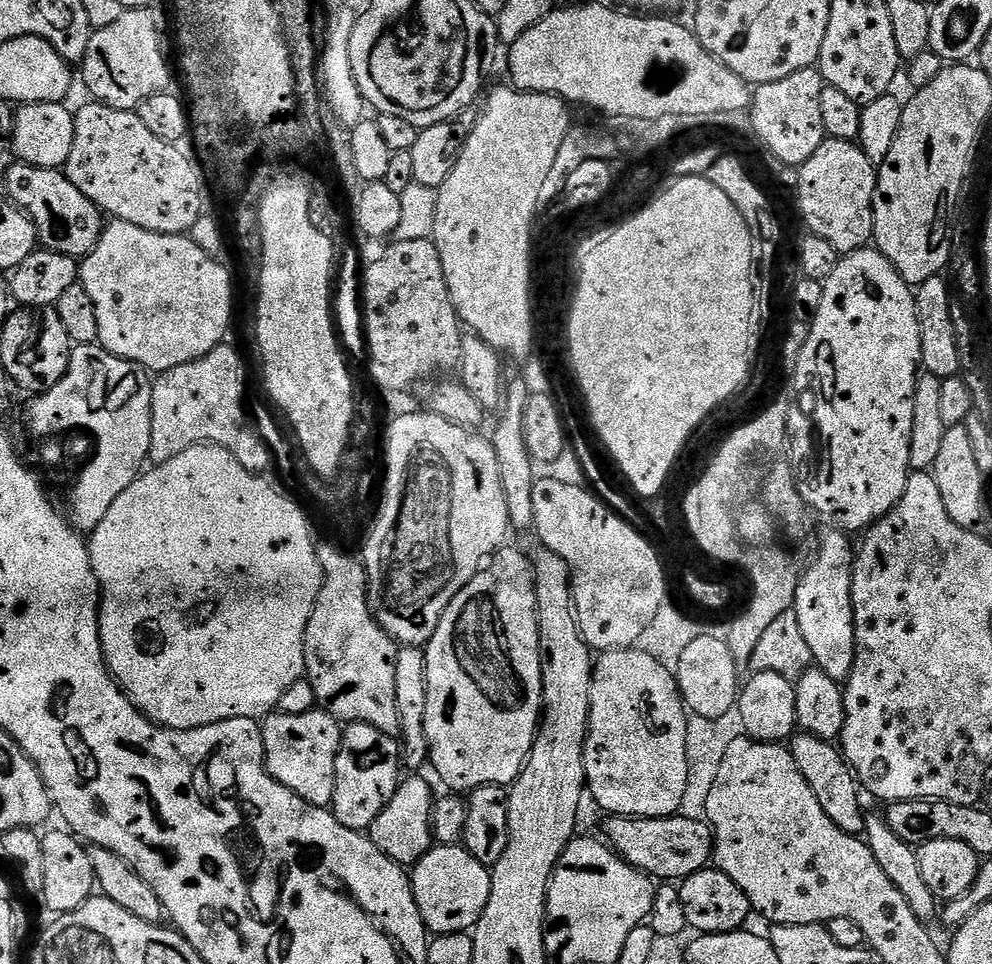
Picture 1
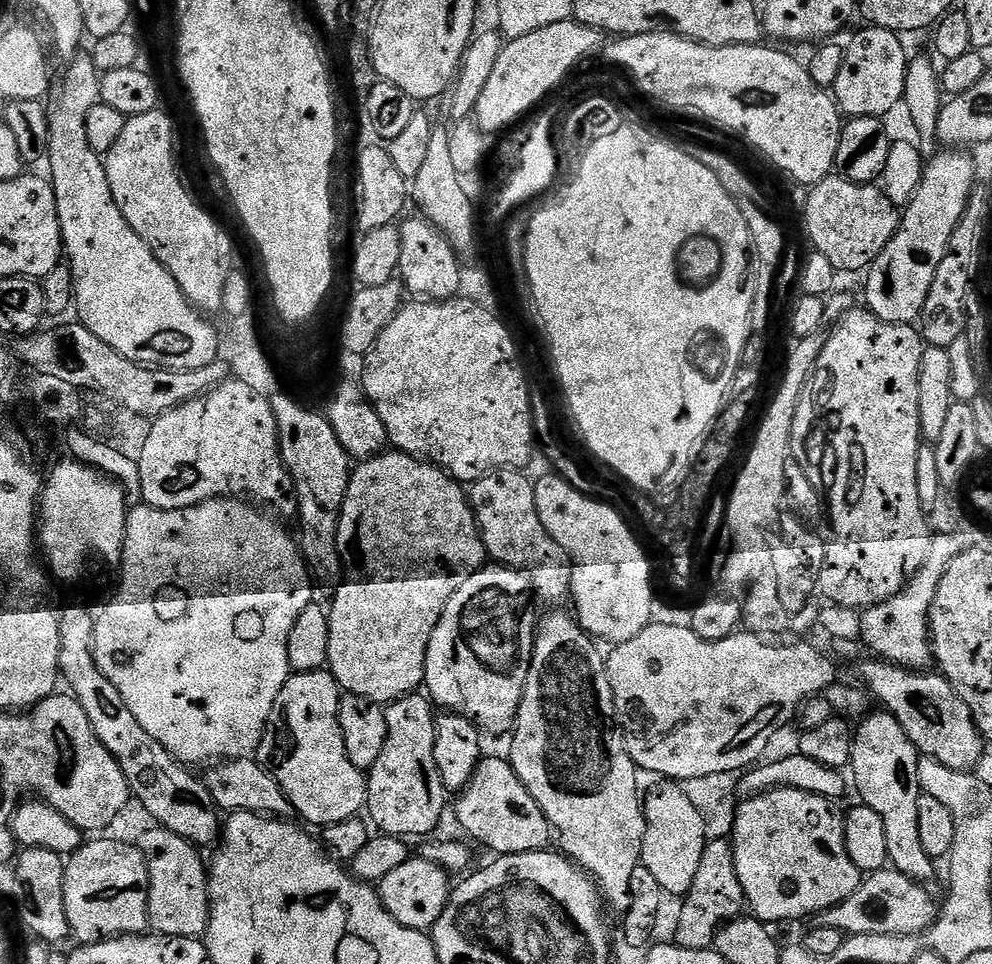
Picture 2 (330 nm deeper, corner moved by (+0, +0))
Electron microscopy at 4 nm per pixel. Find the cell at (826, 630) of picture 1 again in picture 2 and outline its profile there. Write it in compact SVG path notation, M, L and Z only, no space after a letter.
M872 710L855 725L850 780L856 783L865 806L880 819L879 831L886 838L888 864L912 880L929 882L936 876L937 865L932 856L926 854L918 835L918 802L922 795L918 762L921 755L914 742L906 738L906 730L902 730L898 718L891 716L887 710L879 711Z

